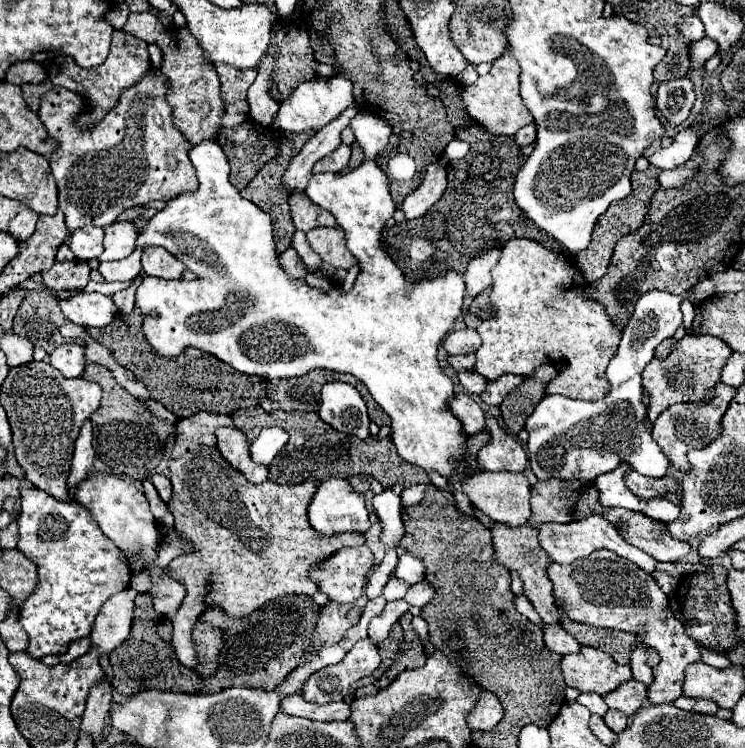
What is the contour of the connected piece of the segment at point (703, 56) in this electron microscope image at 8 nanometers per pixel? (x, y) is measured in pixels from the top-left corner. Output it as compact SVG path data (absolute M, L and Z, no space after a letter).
M703 37L701 41L693 43L689 47L689 59L691 59L691 67L689 69L703 69L705 61L711 59L717 53L717 43L713 39Z

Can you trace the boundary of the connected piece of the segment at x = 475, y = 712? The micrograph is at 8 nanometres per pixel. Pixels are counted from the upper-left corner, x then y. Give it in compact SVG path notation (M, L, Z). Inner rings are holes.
M481 689L477 703L467 713L465 719L467 719L467 725L469 725L471 731L475 731L475 729L489 731L501 721L501 717L503 717L503 707L501 707L499 699L493 693Z

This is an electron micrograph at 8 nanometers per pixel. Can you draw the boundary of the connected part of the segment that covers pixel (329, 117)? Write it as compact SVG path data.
M319 77L313 81L305 81L295 87L295 91L281 103L279 113L275 115L273 127L275 129L285 129L285 131L307 131L307 129L321 129L329 121L333 121L343 109L353 105L353 83L343 77Z

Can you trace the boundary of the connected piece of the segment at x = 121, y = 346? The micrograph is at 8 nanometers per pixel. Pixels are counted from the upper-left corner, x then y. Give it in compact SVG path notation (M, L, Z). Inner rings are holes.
M133 309L133 313L123 315L117 313L115 319L103 327L103 329L89 329L91 335L109 347L115 355L115 359L133 375L137 381L141 381L149 393L165 405L173 415L181 417L191 417L199 411L209 411L209 413L223 413L231 415L237 409L243 407L253 407L259 403L261 397L265 397L265 381L259 377L249 377L239 371L235 371L231 365L219 361L217 357L199 351L197 347L185 349L177 359L165 359L149 347L143 331L141 331L141 313Z

